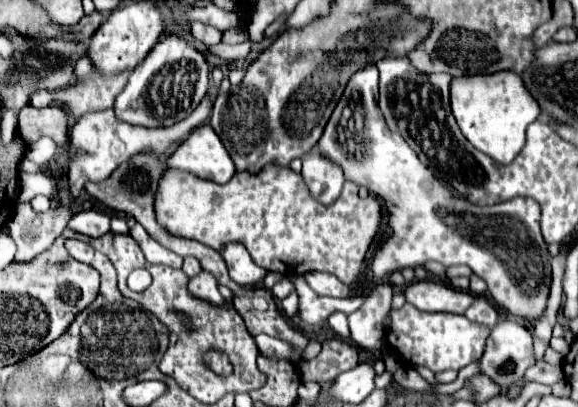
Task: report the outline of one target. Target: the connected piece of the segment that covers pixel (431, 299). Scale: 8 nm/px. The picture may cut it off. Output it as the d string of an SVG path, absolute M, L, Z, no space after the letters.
M417 281L405 287L407 303L419 307L421 311L445 311L445 313L465 313L475 301L475 295L465 291L455 291L447 285L435 281Z

